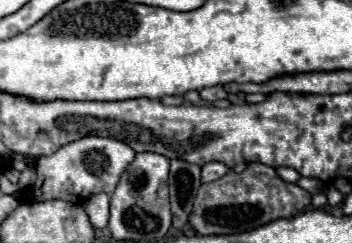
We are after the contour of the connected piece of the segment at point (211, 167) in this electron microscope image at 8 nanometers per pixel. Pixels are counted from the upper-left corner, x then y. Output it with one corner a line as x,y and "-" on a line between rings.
206,163
201,168
201,181
202,183
210,183
210,181
220,179
226,173
228,173
228,167
224,163

